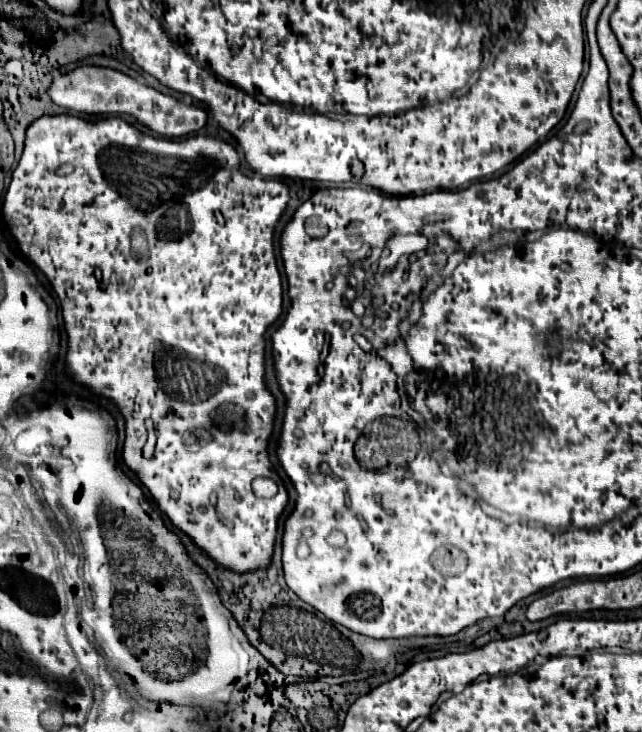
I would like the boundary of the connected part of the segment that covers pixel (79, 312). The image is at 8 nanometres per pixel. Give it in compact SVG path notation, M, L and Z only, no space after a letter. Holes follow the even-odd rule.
M59 114L41 116L27 128L25 150L17 168L13 170L11 184L7 188L5 202L1 208L3 220L11 236L15 238L19 250L47 276L61 302L61 314L67 332L67 370L75 374L75 380L83 388L87 388L95 396L105 397L114 402L125 418L125 441L121 454L123 462L133 472L137 472L137 478L149 490L157 508L171 520L171 524L179 528L183 534L187 534L201 552L205 552L213 562L217 562L219 568L227 568L231 572L255 572L271 564L275 536L279 534L279 518L289 506L289 494L285 490L285 484L275 474L273 462L269 460L267 452L269 438L273 434L277 402L265 386L265 332L283 312L283 286L273 248L273 232L289 200L289 184L249 174L235 146L221 138L201 134L181 140L169 140L141 134L135 126L131 126L119 116L81 118L71 114ZM215 212L221 212L223 224L219 224ZM135 228L141 228L145 232L147 252L133 250L131 234ZM97 266L103 270L101 280L95 278ZM145 418L153 420L157 432L157 448L153 458L143 456L143 444L147 440L147 432L143 428ZM255 476L273 478L279 486L277 496L271 500L257 498L251 492L251 480Z

